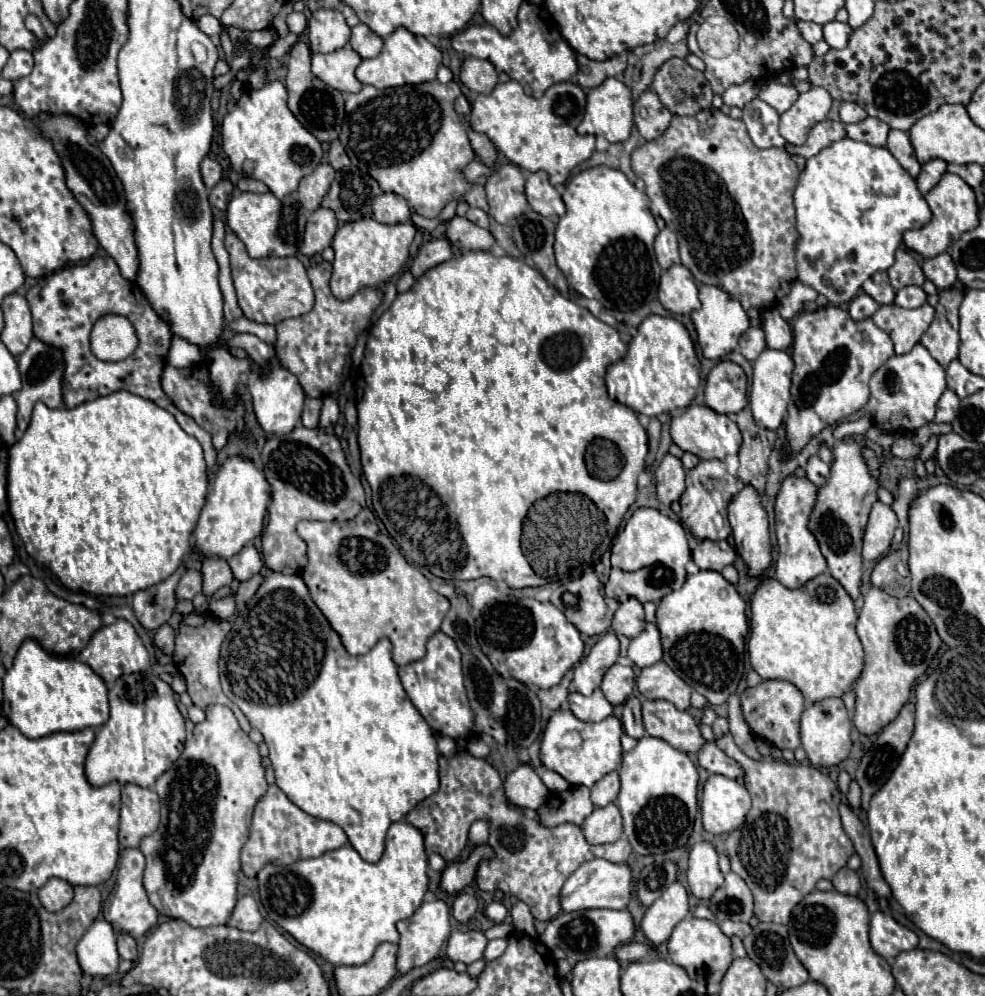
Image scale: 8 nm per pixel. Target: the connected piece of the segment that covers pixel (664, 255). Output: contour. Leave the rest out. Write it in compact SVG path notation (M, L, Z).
M664 227L654 241L654 251L656 251L656 259L660 263L662 269L668 269L674 263L680 263L680 255L678 255L678 241L676 241L676 233L668 227Z

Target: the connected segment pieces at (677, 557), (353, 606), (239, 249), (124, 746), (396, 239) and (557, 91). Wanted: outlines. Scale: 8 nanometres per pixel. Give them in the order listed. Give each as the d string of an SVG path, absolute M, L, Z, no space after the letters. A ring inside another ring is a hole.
M656 509L634 511L634 515L626 521L626 527L616 535L610 551L610 575L612 575L612 567L622 569L624 573L634 573L634 571L640 571L644 567L648 569L648 579L644 579L644 581L648 581L648 587L644 587L644 589L648 589L648 595L644 595L646 593L644 589L640 589L640 591L638 589L626 589L628 593L634 593L634 595L624 593L618 585L616 585L616 589L612 589L612 581L610 581L609 576L609 582L604 586L604 593L609 598L624 602L632 596L640 599L640 603L646 603L646 601L658 603L666 593L680 589L682 583L686 581L686 563L690 561L686 532L682 529L679 521L662 515Z
M368 507L350 521L300 521L298 535L308 545L308 567L302 579L350 655L364 655L378 639L388 637L396 665L424 657L426 641L440 629L450 603L402 557L392 539L380 533Z
M234 233L226 235L224 245L226 245L226 251L230 253L232 281L236 287L238 305L246 319L256 323L276 325L288 317L300 317L312 309L314 293L312 293L306 269L296 257L250 259L244 243Z
M124 675L116 681L116 685L108 691L110 701L110 719L96 731L96 739L86 757L86 779L92 787L108 785L110 781L118 781L120 785L134 783L140 787L152 787L154 781L180 757L184 747L184 717L180 715L174 691L156 675Z
M360 219L344 223L334 235L334 271L330 279L330 291L338 299L348 299L364 287L376 287L400 273L408 261L408 247L416 237L416 227L412 223L384 225L376 219Z
M508 81L508 83L498 83L490 95L478 95L474 99L470 127L478 133L484 133L494 143L494 147L500 153L504 153L504 157L510 163L518 165L524 171L546 171L550 175L550 183L560 185L568 179L570 171L578 163L586 161L594 151L594 137L592 135L580 137L576 133L576 127L580 125L580 121L584 117L584 109L586 109L586 93L570 81L562 81L562 83L552 85L540 99L526 95L522 91L520 83Z

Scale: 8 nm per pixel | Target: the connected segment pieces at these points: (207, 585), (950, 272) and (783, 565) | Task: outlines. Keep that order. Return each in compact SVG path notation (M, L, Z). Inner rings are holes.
M204 559L202 561L202 579L204 579L202 593L206 597L212 597L220 587L226 587L234 581L232 571L224 559Z
M940 253L936 257L924 259L922 271L926 279L930 279L938 287L938 291L952 287L952 283L956 281L956 269L948 253Z
M788 475L782 481L782 487L776 497L776 539L778 539L778 557L774 563L774 577L790 587L802 587L808 579L828 571L824 555L816 545L816 537L808 529L808 517L812 515L812 505L816 505L816 487L804 477Z

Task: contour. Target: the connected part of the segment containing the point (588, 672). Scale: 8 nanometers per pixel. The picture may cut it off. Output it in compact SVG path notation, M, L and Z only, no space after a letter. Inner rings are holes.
M604 633L602 639L590 649L588 657L574 667L574 687L582 695L590 695L600 687L604 673L616 663L620 643L614 633Z

